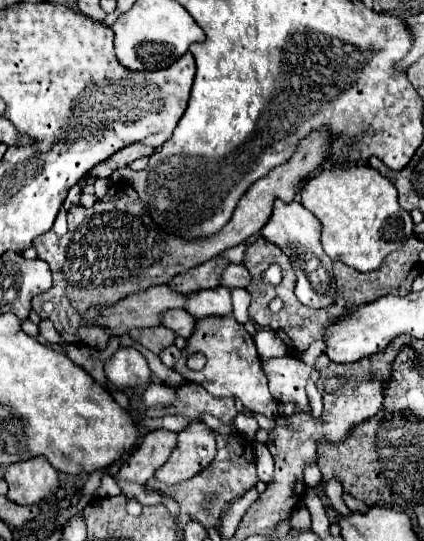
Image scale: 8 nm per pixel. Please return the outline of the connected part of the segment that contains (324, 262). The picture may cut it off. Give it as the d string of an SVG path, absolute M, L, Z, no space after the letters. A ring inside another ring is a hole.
M277 200L273 214L269 218L269 224L261 230L261 234L277 244L281 250L285 250L287 256L291 256L293 270L297 274L297 286L295 286L295 296L299 298L301 304L309 308L327 308L335 302L335 278L333 278L333 260L323 252L321 246L321 224L317 218L303 208L303 204L293 202L293 204L281 204Z

